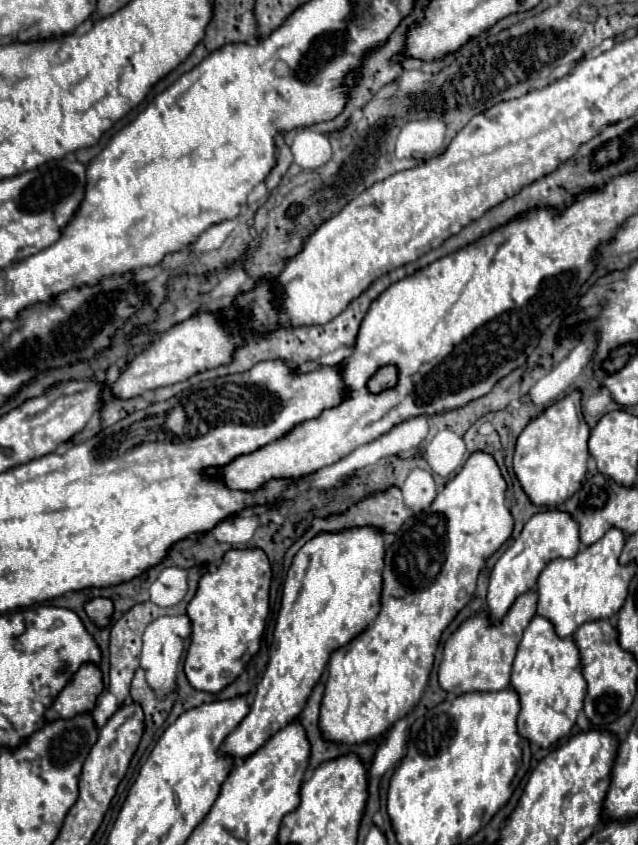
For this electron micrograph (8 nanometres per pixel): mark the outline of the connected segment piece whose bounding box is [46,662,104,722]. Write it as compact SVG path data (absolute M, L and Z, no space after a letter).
M92 662L82 664L80 670L72 676L66 690L62 690L62 694L54 700L54 706L50 706L46 712L46 722L92 712L102 688L102 670Z

